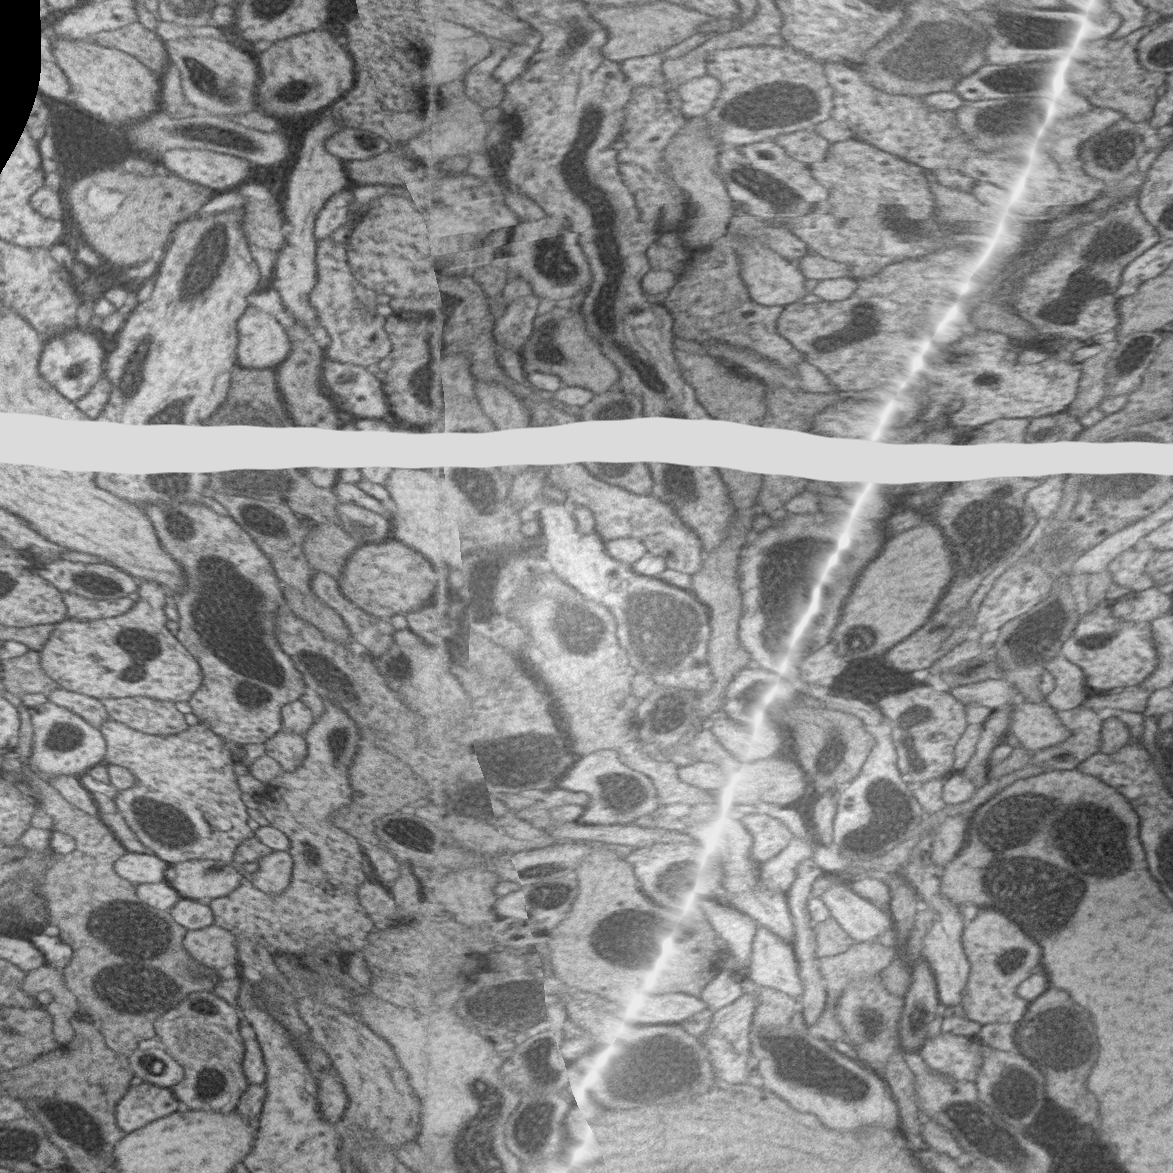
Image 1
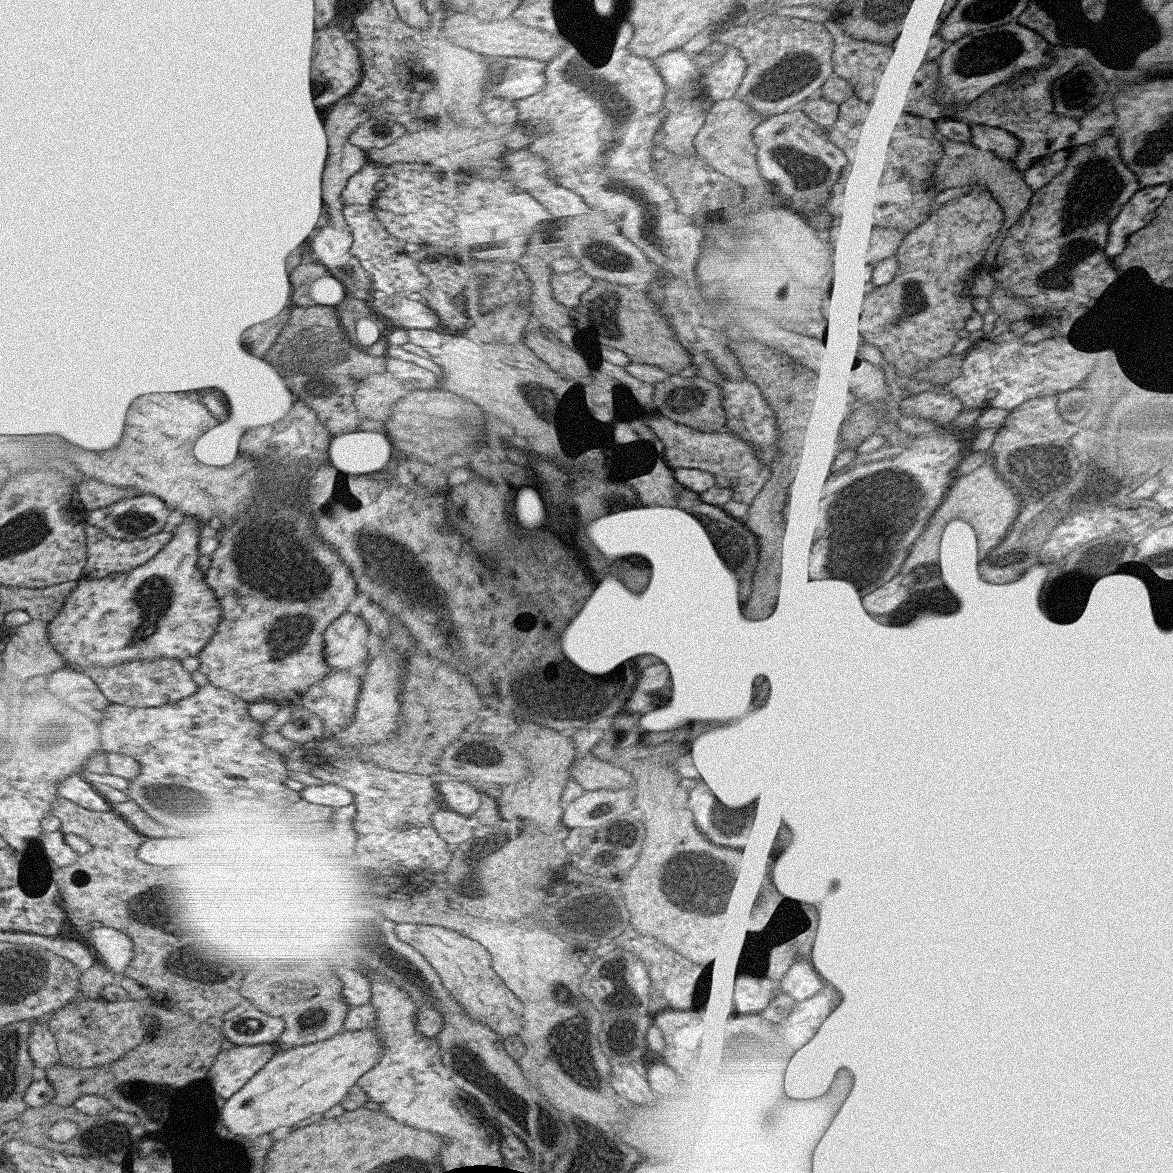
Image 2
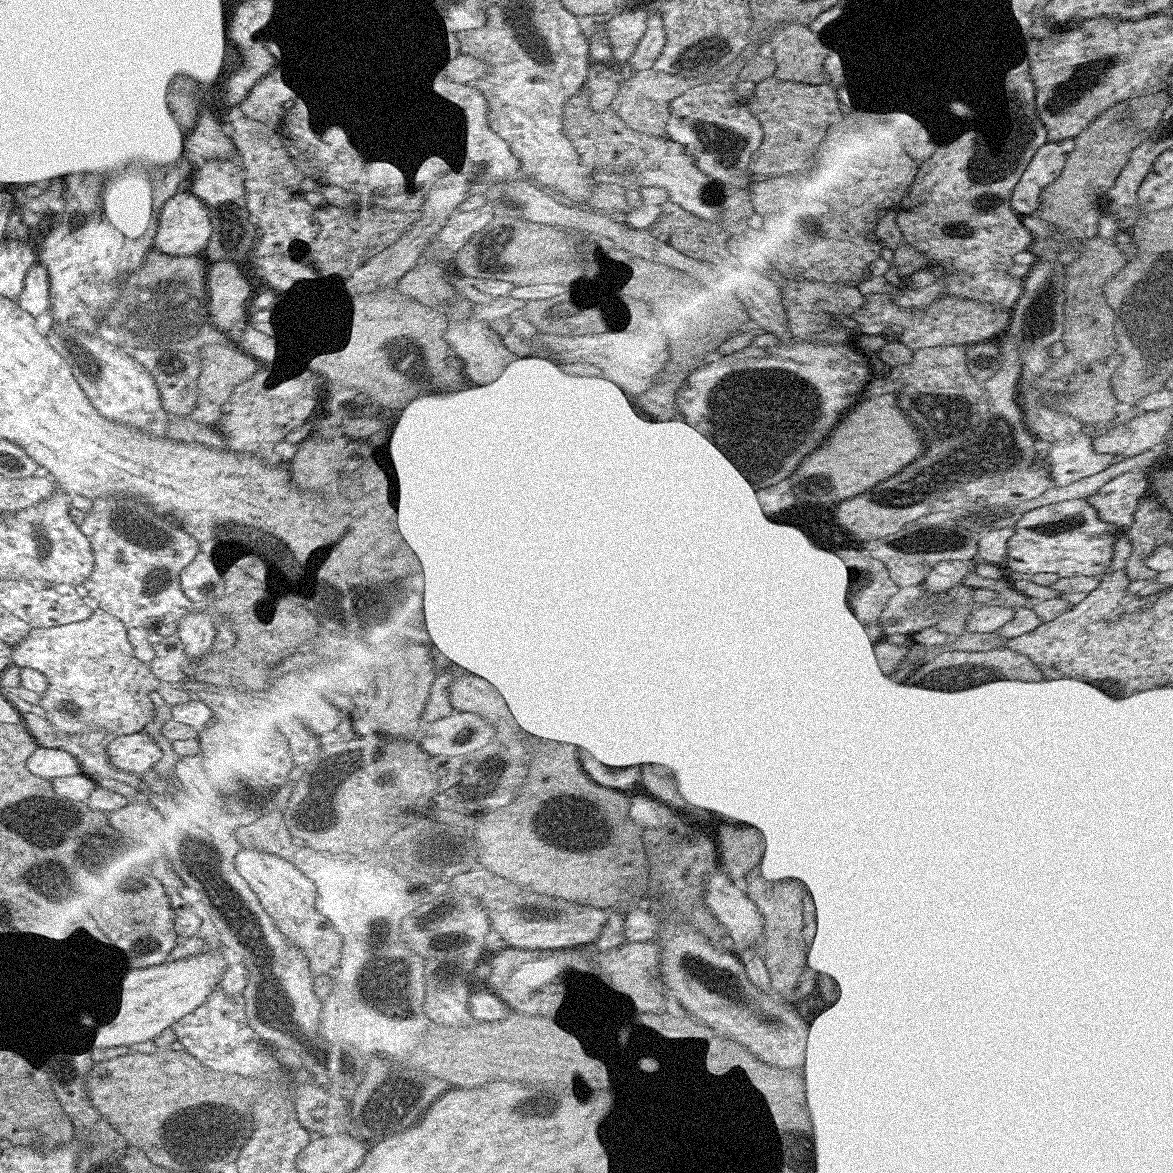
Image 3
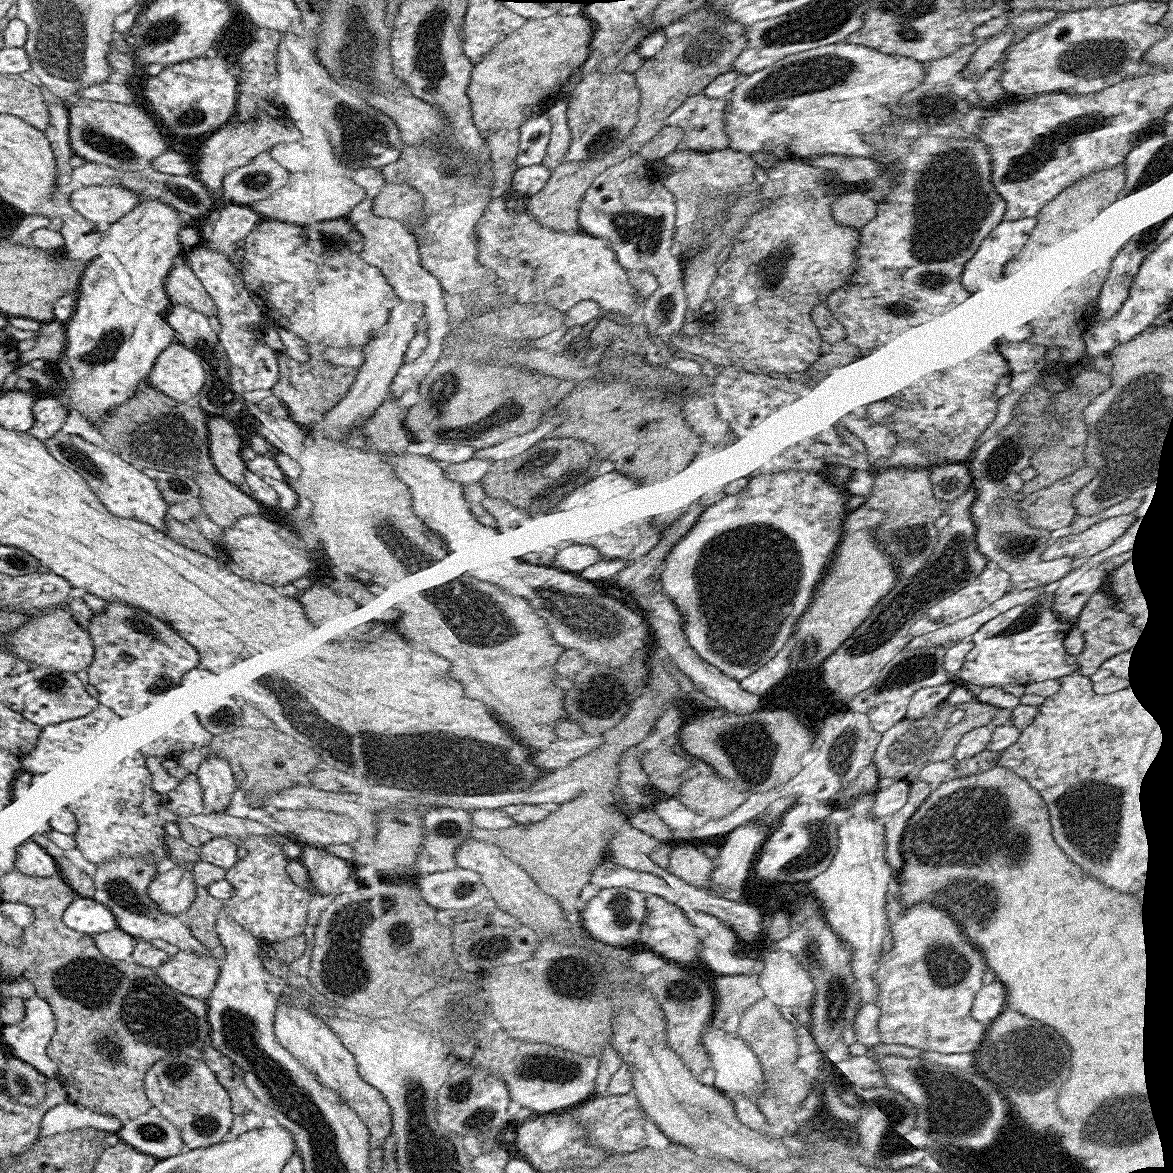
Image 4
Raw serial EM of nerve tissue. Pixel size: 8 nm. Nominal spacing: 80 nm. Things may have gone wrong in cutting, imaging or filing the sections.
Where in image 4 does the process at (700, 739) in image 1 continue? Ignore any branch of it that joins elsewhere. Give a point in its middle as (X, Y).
(665, 769)

